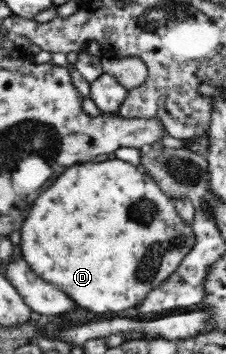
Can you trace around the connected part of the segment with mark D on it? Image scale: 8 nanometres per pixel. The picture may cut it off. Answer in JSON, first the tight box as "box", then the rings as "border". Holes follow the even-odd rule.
{"box":[20,159,197,314],"border":[[[118,159],[96,164],[82,163],[65,170],[65,174],[59,176],[47,192],[31,203],[31,210],[20,231],[21,257],[29,266],[43,280],[69,294],[78,306],[99,314],[139,308],[155,288],[169,280],[181,260],[197,244],[192,223],[185,223],[175,209],[174,199],[163,192],[149,174]],[[147,250],[149,268],[137,268]]]}

